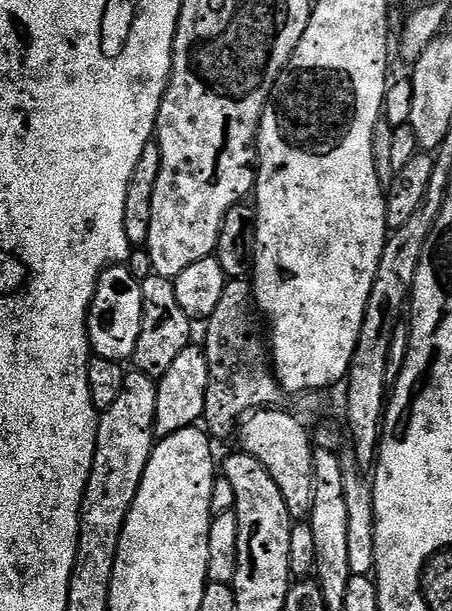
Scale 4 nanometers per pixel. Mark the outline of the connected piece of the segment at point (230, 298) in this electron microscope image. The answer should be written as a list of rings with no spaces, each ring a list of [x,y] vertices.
[[[232,279],[225,285],[225,293],[221,293],[221,301],[217,301],[217,309],[206,320],[209,385],[202,422],[212,440],[227,439],[230,435],[232,438],[237,431],[236,424],[244,417],[278,404],[275,402],[281,396],[281,388],[275,378],[273,355],[265,331],[259,328],[258,318],[252,284],[247,279]]]

